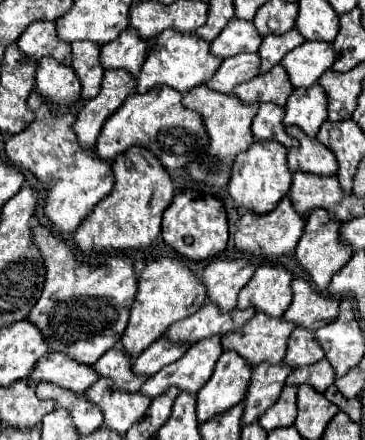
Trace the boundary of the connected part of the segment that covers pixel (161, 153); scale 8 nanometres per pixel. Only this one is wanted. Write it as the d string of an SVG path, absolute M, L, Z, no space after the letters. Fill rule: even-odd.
M155 87L149 89L145 95L133 93L125 99L125 103L105 121L95 145L95 153L103 161L113 161L117 155L123 155L129 147L135 145L149 149L167 171L173 171L185 167L197 157L197 153L205 149L207 135L201 117L181 105L179 91L171 87Z

